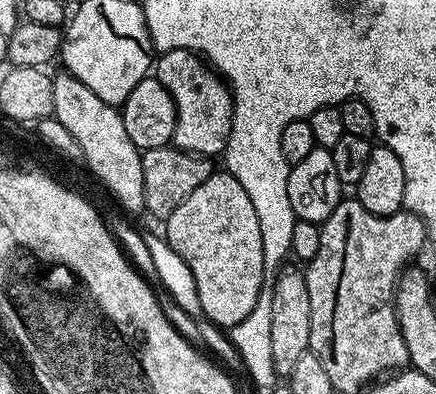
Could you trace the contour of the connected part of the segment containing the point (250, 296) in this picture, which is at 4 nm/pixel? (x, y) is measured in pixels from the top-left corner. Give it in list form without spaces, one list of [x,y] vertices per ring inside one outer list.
[[[213,173],[165,221],[165,238],[185,261],[193,273],[197,295],[200,298],[203,315],[220,329],[235,327],[249,313],[253,313],[253,305],[257,305],[259,295],[265,289],[265,272],[263,270],[263,250],[261,249],[261,225],[257,225],[257,212],[253,210],[253,201],[249,201],[249,193],[241,189],[241,181],[226,173]]]

